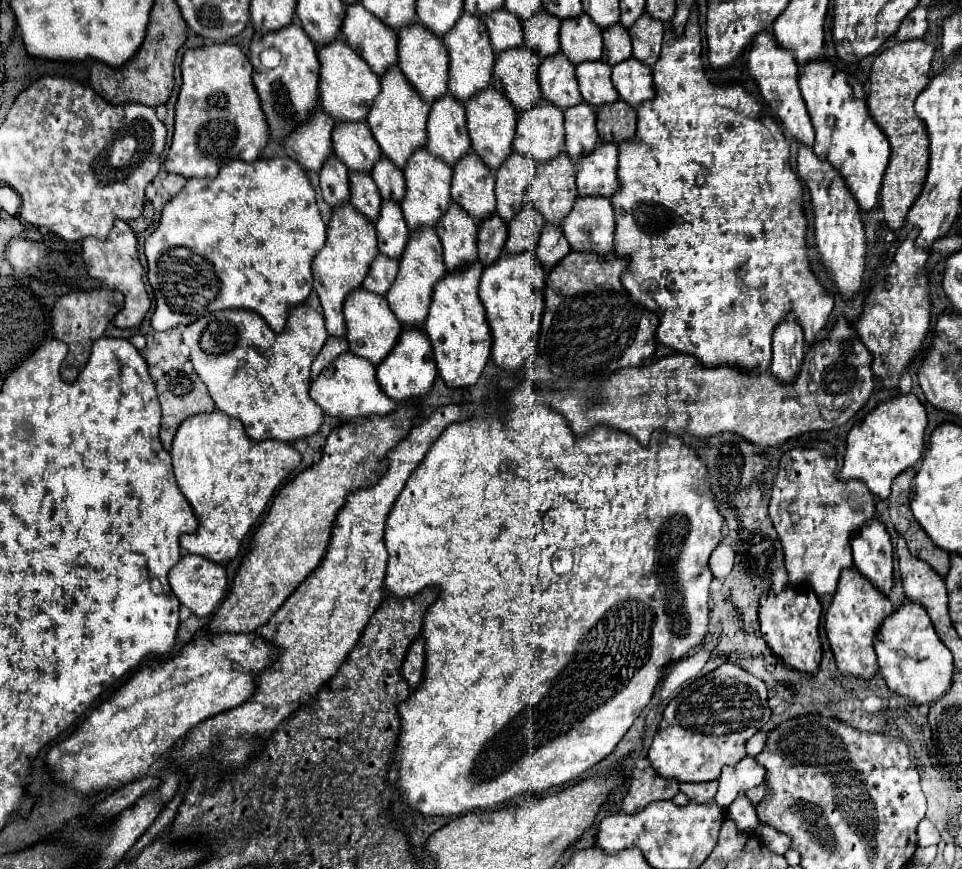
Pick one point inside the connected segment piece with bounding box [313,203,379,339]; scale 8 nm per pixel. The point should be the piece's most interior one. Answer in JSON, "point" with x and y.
{"point":[351,246]}

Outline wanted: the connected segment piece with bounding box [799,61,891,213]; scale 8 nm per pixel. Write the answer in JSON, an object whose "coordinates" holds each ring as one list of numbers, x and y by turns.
{"coordinates":[[817,61,799,71,799,89,815,129,815,155,839,171,859,209,863,213,871,211,879,201,883,173,891,151,885,133,867,113,863,85,857,79,847,77,843,71,837,71,833,65]]}

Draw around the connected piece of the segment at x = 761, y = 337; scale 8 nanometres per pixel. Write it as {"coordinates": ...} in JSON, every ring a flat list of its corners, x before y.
{"coordinates":[[693,15,687,21,683,37,673,37,665,31,661,57,653,67,653,85,655,85,655,99,647,101,637,107,637,133,633,141,627,141,619,147,619,165,617,175,621,181,621,191,617,197,611,199,615,209,615,253,617,257,629,259,629,269,621,277,623,287,631,295,633,301,643,305,645,309,657,313,659,327,657,327,657,341,675,349,683,355,695,355,703,367,735,367,739,371,751,373,765,373,771,361,771,337,775,327,793,313,799,325,803,327,803,335,807,345,813,345,817,335,827,325,829,313,833,309,833,295,825,291,819,281,813,277,807,261,805,249,805,227,807,221,801,211,801,183,797,181,795,173,789,167,789,143,783,137,781,127,777,121,767,115,757,99,745,93,743,87,734,83,717,83,711,75,705,73,701,61,701,35,699,35,699,21]]}

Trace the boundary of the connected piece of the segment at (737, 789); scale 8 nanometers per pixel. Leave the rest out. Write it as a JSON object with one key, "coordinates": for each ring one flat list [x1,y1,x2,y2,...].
{"coordinates":[[745,757,733,767,725,767,719,777,719,791,715,795,717,805,727,809,741,791,757,787,763,783,765,769,753,761,753,757]]}

